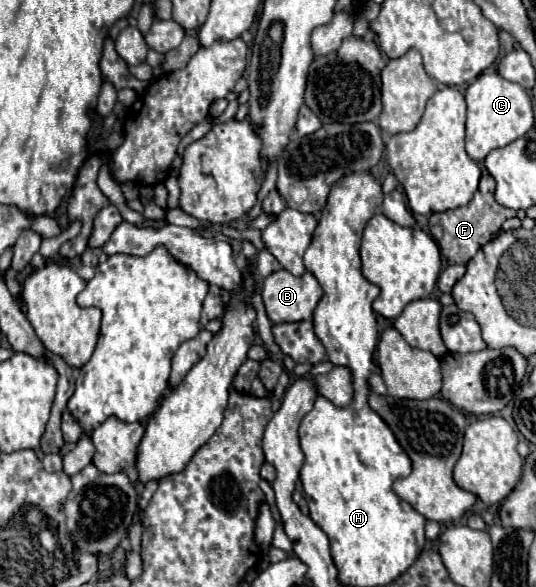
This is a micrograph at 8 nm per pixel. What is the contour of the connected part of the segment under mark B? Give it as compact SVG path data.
M278 270L262 284L266 314L274 324L312 320L312 312L320 298L322 288L310 272L292 276L288 270Z

